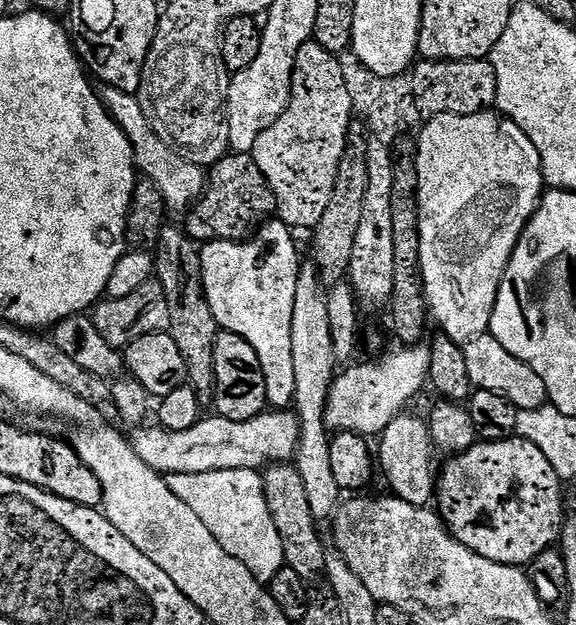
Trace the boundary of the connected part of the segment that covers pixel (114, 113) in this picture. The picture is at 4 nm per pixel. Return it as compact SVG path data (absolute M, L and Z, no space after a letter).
M107 86L101 87L99 94L106 110L114 118L114 122L118 122L118 126L132 144L139 175L158 186L165 209L172 211L173 208L181 214L187 213L204 194L205 169L179 156L170 146L166 146L166 142L162 142L162 138L158 138L158 134L154 134L154 126L150 126L150 118L146 118L146 110L142 110L139 95Z

